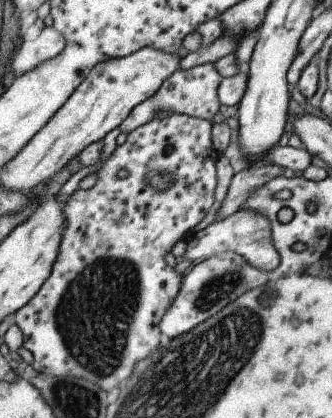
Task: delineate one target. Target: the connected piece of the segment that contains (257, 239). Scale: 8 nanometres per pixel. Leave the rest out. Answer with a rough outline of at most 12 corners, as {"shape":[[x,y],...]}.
{"shape":[[240,207],[190,235],[182,257],[237,253],[265,272],[279,264],[269,221]]}

